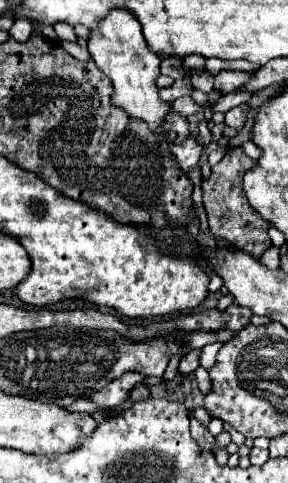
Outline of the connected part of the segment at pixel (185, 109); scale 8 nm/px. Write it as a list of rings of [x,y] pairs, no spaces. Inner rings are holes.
[[[178,97],[178,99],[174,99],[172,109],[174,109],[176,113],[184,115],[184,117],[188,117],[188,115],[192,115],[192,113],[196,113],[196,111],[202,111],[202,107],[198,107],[198,105],[192,101],[192,97]]]

